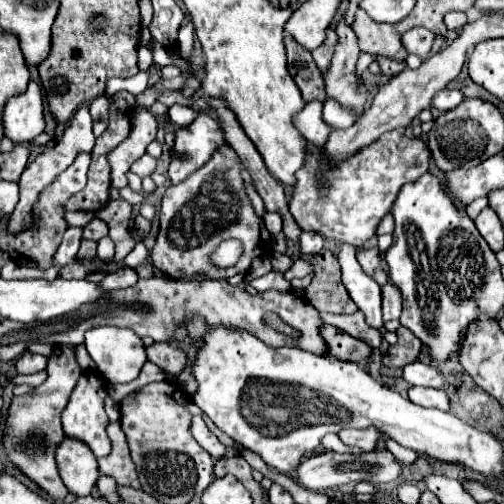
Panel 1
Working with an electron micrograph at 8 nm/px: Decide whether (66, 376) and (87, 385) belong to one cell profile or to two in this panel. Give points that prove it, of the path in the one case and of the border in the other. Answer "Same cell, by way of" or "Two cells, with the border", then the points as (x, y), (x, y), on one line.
Two cells, with the border (66, 434), (62, 428), (62, 414), (82, 372)

